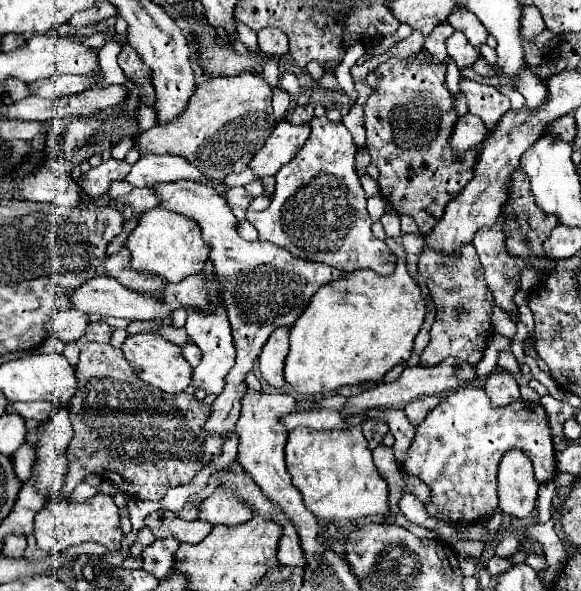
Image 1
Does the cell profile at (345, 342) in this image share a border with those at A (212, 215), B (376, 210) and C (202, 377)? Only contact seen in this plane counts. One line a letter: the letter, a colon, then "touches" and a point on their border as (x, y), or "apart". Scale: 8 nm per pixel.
A: touches (315, 293)
B: apart
C: apart

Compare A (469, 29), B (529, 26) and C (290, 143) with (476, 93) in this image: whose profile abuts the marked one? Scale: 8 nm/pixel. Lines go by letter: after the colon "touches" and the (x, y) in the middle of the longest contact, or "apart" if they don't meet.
A: apart
B: apart
C: apart

